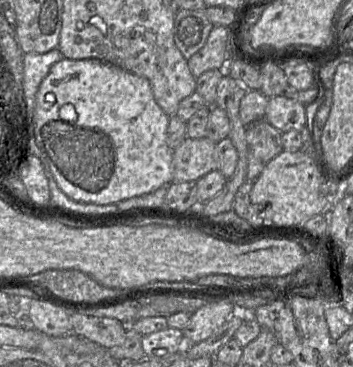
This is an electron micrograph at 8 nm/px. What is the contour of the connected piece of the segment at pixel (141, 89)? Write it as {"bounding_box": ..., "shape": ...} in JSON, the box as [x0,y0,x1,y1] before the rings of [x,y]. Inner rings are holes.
{"bounding_box":[33,58,173,204],"shape":[[[64,58],[56,63],[43,80],[37,93],[33,124],[37,147],[44,155],[59,188],[70,198],[87,204],[115,204],[122,200],[154,192],[173,181],[173,152],[167,143],[169,116],[154,99],[149,81],[136,74],[97,59],[71,60]]]}

